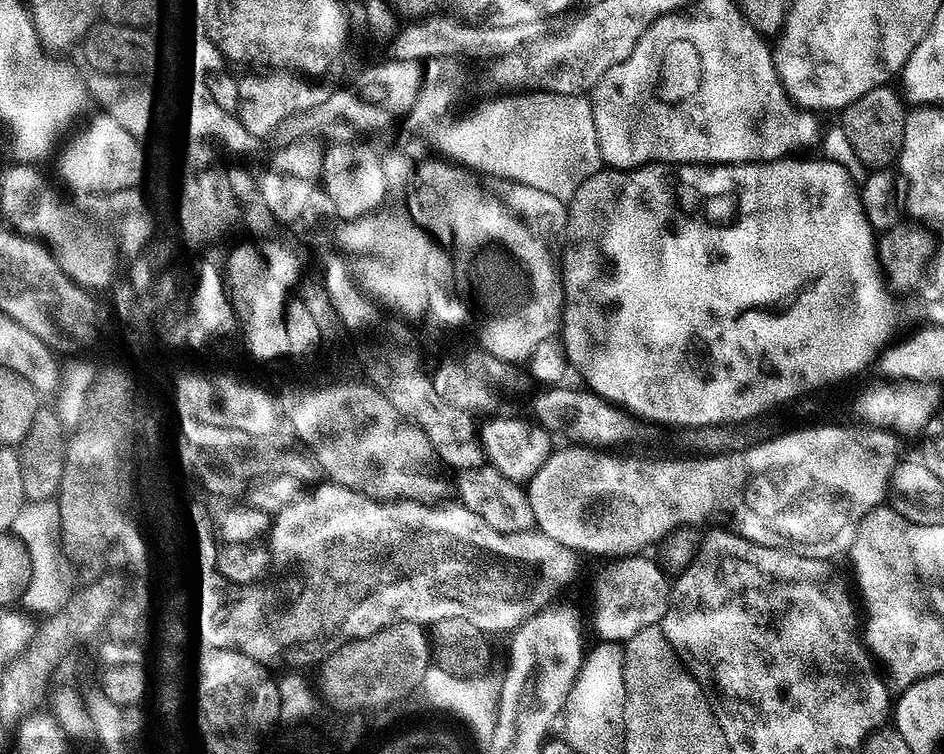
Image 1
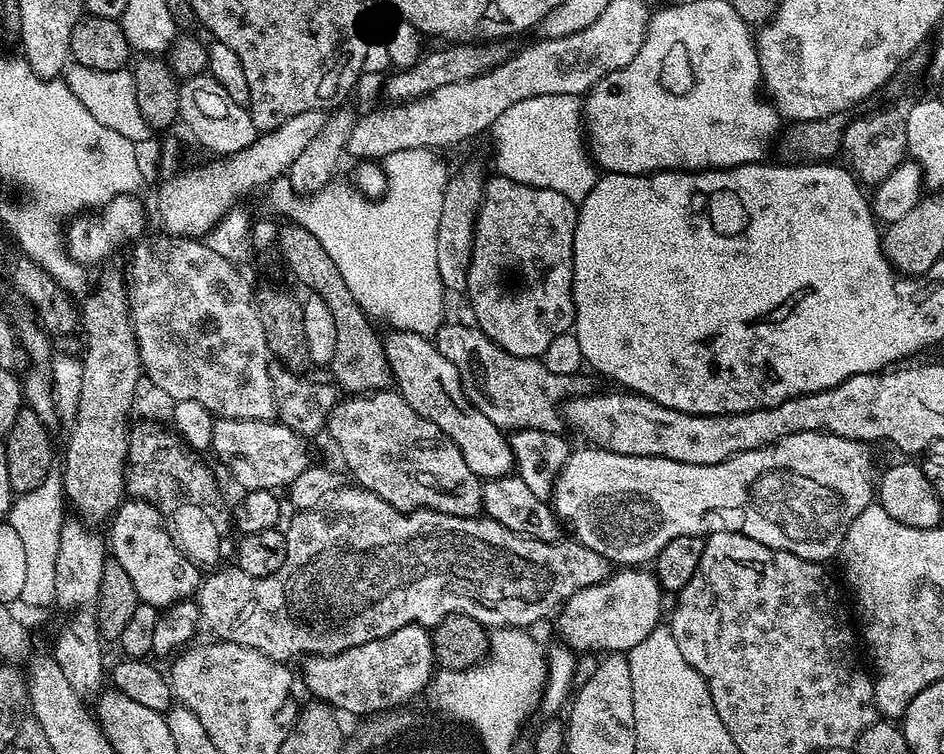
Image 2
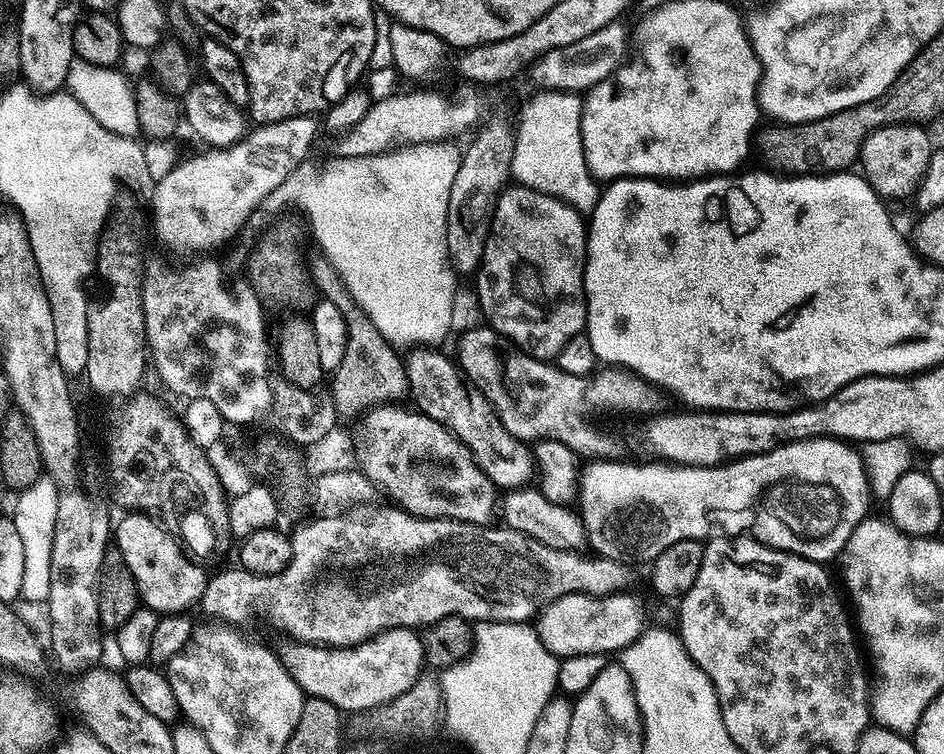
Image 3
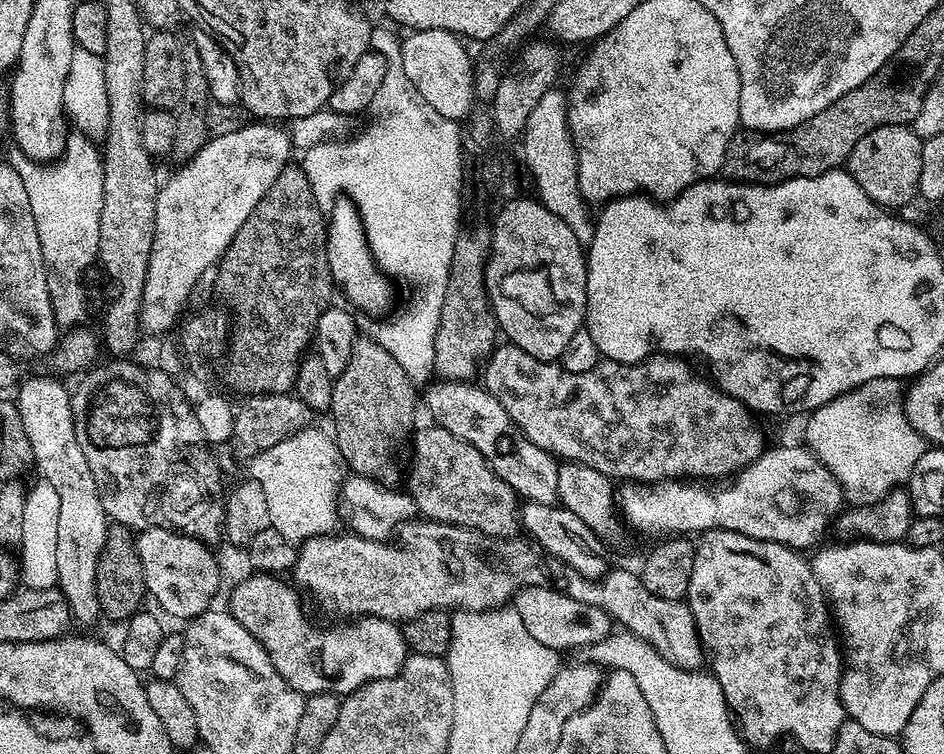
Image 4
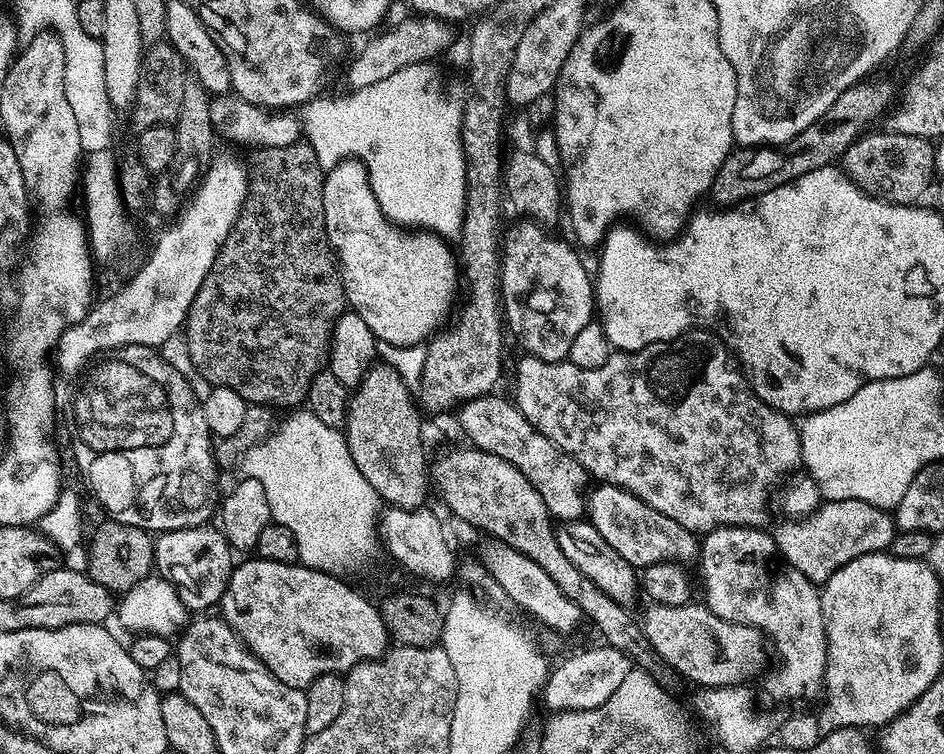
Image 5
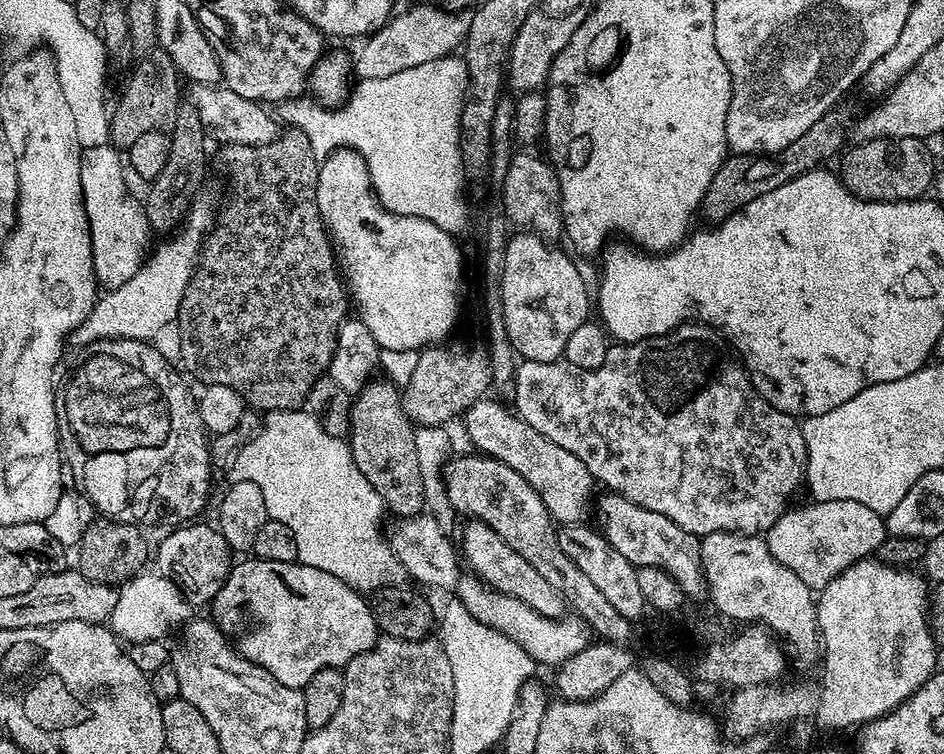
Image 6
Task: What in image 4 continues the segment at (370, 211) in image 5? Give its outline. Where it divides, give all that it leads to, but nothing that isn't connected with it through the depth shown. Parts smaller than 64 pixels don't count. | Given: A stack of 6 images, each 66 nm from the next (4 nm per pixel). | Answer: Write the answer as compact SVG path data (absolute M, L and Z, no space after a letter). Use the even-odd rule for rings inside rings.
M351 199L345 204L334 206L327 217L328 230L328 261L332 271L332 279L337 285L344 287L348 300L353 309L361 308L364 312L380 312L388 304L388 284L383 272L376 266L376 259L368 247L364 233L364 224Z

